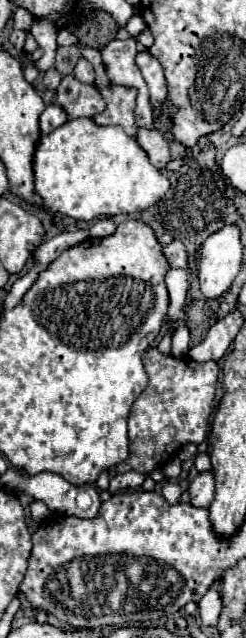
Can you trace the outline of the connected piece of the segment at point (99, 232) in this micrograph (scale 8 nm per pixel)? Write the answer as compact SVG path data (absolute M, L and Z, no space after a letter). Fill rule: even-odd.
M101 218L89 228L89 234L95 238L105 238L105 236L111 236L115 232L115 228L117 228L117 224L111 218Z

